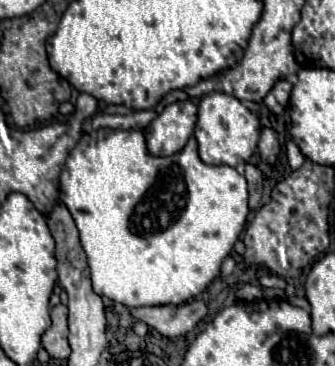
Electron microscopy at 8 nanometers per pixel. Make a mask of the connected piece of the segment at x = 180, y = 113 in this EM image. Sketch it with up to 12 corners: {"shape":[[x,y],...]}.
{"shape":[[168,104],[146,132],[152,156],[172,156],[192,136],[196,104]]}

